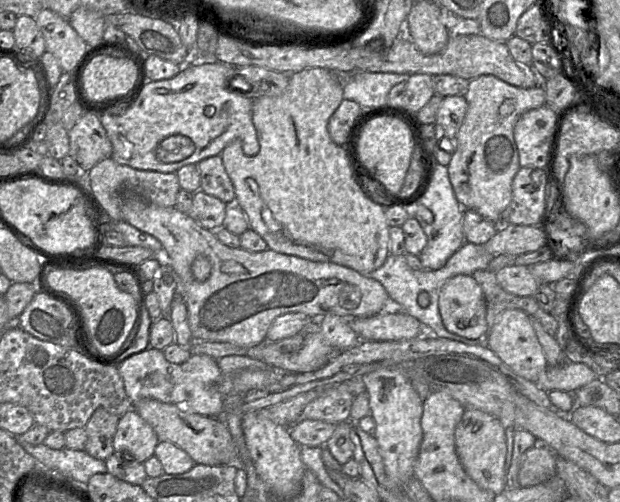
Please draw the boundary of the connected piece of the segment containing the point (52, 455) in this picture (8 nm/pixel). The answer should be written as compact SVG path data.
M21 443L23 449L32 455L39 467L59 474L72 482L86 486L94 474L105 474L105 461L90 456L84 450L63 448L54 450L44 443L31 445Z

